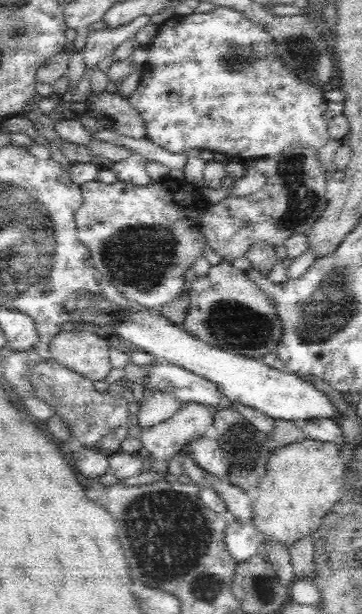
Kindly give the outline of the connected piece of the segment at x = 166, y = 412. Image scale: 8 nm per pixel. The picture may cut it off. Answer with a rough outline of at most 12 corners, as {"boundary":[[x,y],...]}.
{"boundary":[[155,391],[139,406],[143,432],[172,417],[180,402]]}

